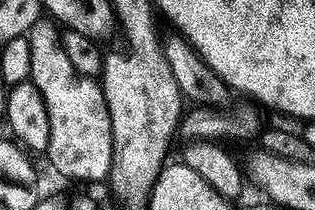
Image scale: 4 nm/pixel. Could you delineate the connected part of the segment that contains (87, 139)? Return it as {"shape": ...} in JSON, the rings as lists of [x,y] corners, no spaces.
{"shape":[[[40,18],[38,23],[31,26],[25,36],[25,54],[31,62],[30,82],[37,85],[41,97],[45,97],[45,109],[49,109],[49,145],[46,158],[51,158],[51,163],[67,179],[103,179],[111,174],[111,122],[109,109],[103,99],[102,86],[92,76],[77,73],[73,69],[73,61],[63,48],[61,31],[50,18]]]}

